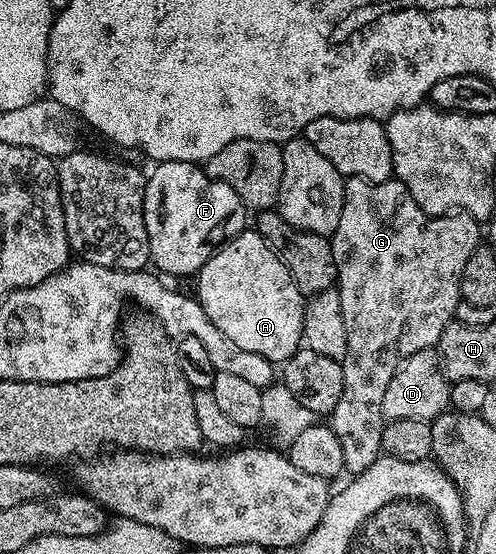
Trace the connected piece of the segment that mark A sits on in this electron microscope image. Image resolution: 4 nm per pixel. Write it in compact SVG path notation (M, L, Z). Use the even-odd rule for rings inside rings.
M244 228L219 246L200 267L199 306L209 315L213 327L233 339L237 347L265 355L272 363L282 363L303 345L304 294L293 283L285 263L254 228Z

